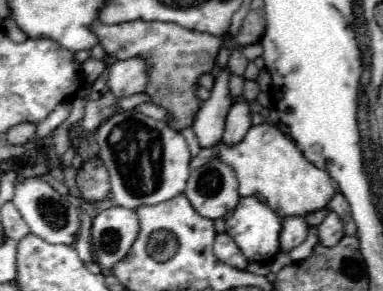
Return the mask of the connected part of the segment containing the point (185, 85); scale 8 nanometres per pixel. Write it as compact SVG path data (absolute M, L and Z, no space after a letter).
M95 21L91 31L97 35L99 45L105 49L107 55L115 59L131 59L141 57L147 63L147 85L145 93L149 95L149 103L167 109L169 127L181 131L191 127L201 99L195 95L199 87L199 77L211 73L215 67L215 57L223 45L225 37L213 37L209 33L189 31L175 23L161 23L161 21L127 21L117 25L105 25Z

